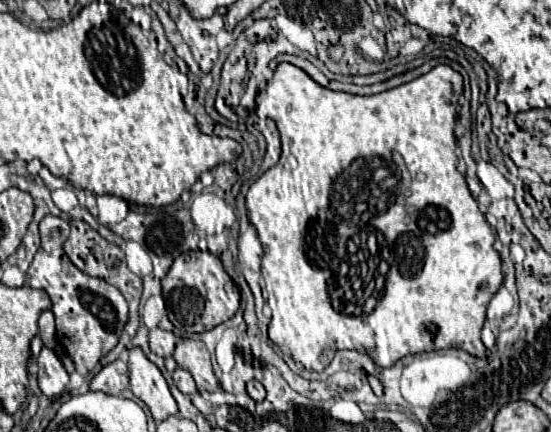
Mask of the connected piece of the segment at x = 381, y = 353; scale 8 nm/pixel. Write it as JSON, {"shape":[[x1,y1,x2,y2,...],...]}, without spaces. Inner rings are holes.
{"shape":[[282,62,277,65,273,79,267,83,256,98,255,113,259,118,267,117,277,123,277,129,281,133,281,145,283,153,275,167,265,171,247,191,247,215,251,225,257,229,259,241,263,243,263,259,261,259,261,275,271,287,271,293,275,295,275,309,273,319,269,323,269,339,283,349,289,349,291,357,301,363,307,371,325,369,335,351,355,350,369,355,375,365,379,367,391,367,395,361,423,351,439,351,439,349,463,349,471,353,473,357,485,359,485,345,481,343,481,329,485,323,485,309,491,297,497,293,497,289,503,283,501,273,501,259,495,245,495,231,485,221,485,215,479,211,477,201,471,197,465,175,457,169,459,157,455,153,457,141,453,135,455,119,457,119,457,99,453,91,453,79,463,79,457,71,453,71,449,65,437,65,429,73,399,85,395,89,377,93,377,95,349,95,339,93,321,87,315,83,303,69],[351,239,351,259,349,259,349,271,345,277,339,275,341,265,345,263,347,243]]}

